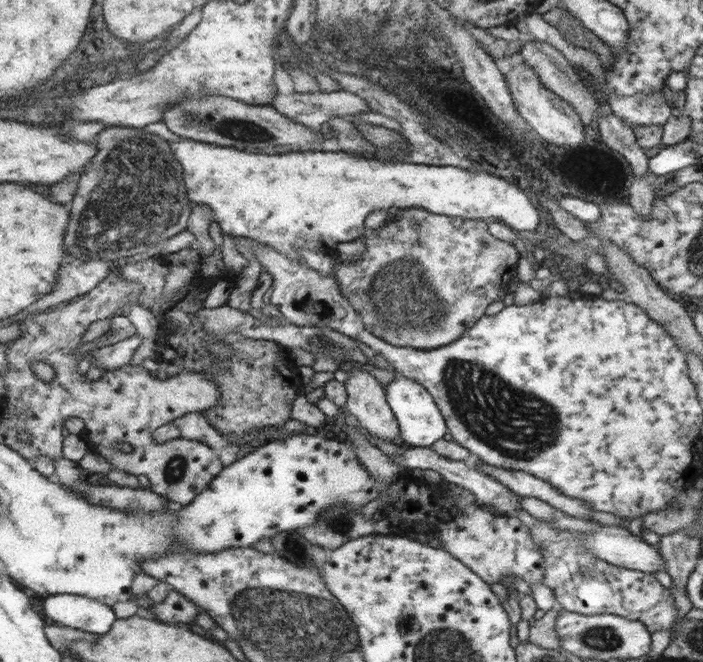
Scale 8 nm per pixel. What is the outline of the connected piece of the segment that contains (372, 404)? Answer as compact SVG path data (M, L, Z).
M356 369L347 373L350 378L344 383L348 389L345 408L371 436L393 442L398 436L398 424L393 409L386 404L388 394L384 394L382 386L368 372Z

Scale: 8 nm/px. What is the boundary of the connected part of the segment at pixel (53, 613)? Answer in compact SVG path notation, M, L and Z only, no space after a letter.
M51 595L45 610L59 624L98 634L108 634L118 620L113 607L79 595Z

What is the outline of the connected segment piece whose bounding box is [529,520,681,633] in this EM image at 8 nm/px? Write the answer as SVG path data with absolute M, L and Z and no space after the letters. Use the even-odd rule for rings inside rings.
M541 520L540 524L532 525L529 532L538 548L542 548L544 579L541 583L553 590L562 610L585 616L614 613L626 620L641 621L652 633L670 629L670 624L678 620L681 614L672 592L660 586L653 574L619 568L594 557L584 545L586 534L572 534L554 527L553 523L552 520Z

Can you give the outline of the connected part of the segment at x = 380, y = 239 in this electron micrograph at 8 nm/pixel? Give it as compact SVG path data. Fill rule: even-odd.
M408 208L404 211L404 215L394 217L391 221L386 222L380 228L366 229L366 253L364 253L358 261L346 265L338 261L335 266L334 278L338 281L341 295L359 312L362 325L366 328L368 334L376 336L380 340L384 340L387 344L395 347L412 347L416 349L432 349L445 347L454 341L461 339L466 331L480 320L482 316L486 316L486 309L490 304L496 301L502 301L505 296L510 294L510 284L514 284L514 280L518 280L518 262L522 258L524 246L520 242L506 242L492 236L487 231L487 222L492 219L478 219L470 221L458 216L446 216L434 214L422 208Z

